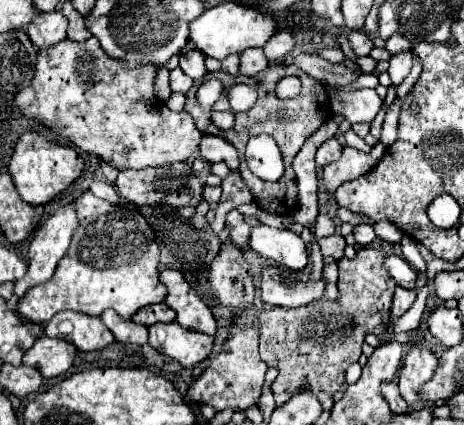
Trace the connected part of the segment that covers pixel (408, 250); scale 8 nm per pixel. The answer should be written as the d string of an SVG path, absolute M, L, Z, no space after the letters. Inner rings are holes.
M408 235L403 236L400 244L404 259L408 261L411 266L416 266L416 270L419 272L418 285L416 285L416 289L420 289L420 287L426 283L426 262L416 247L416 241L411 239Z

